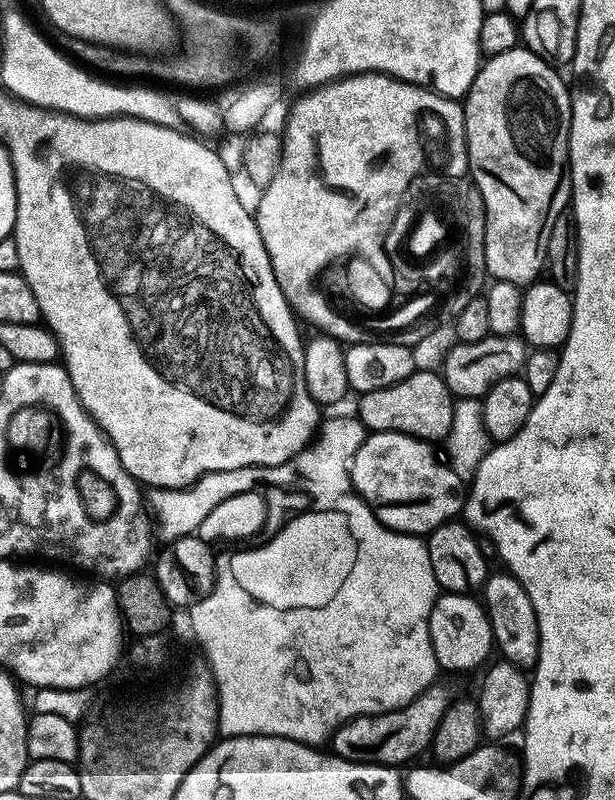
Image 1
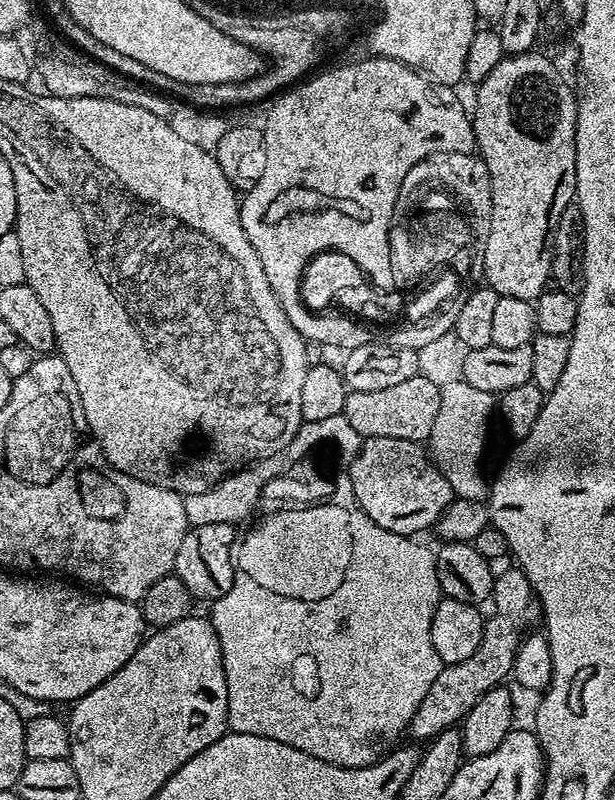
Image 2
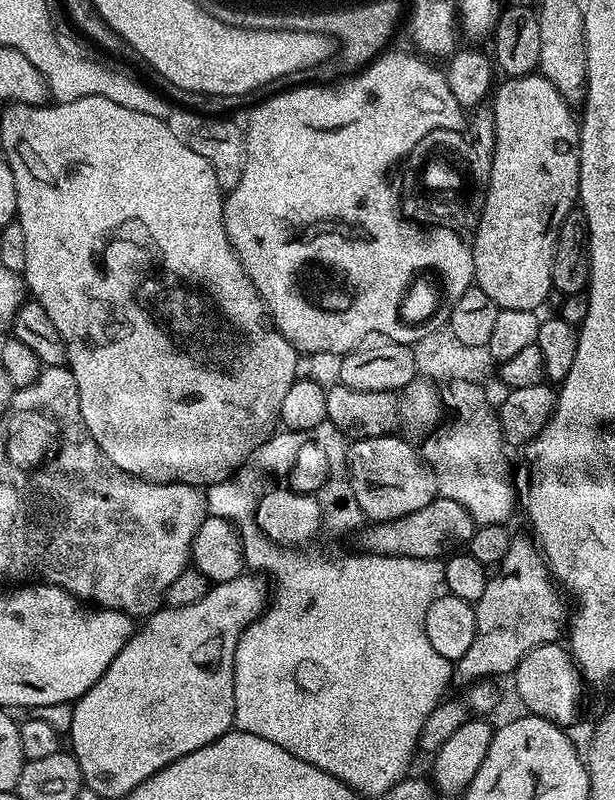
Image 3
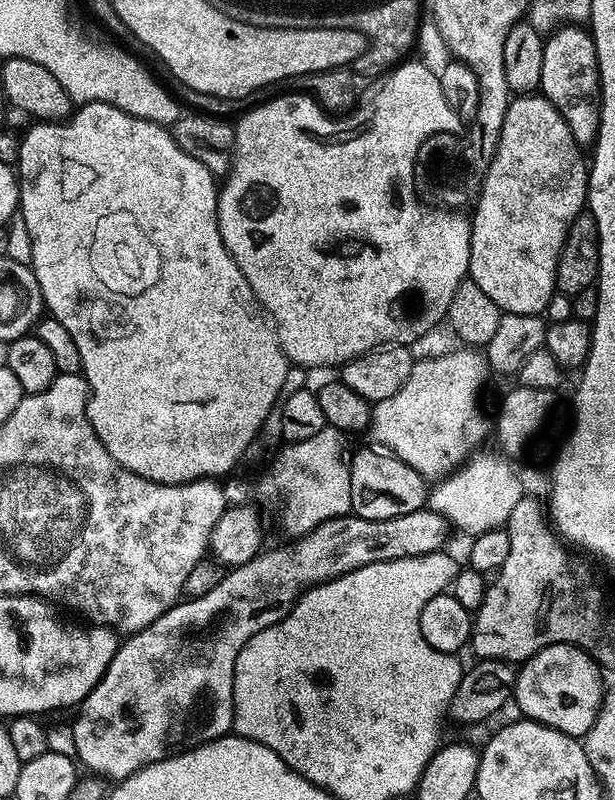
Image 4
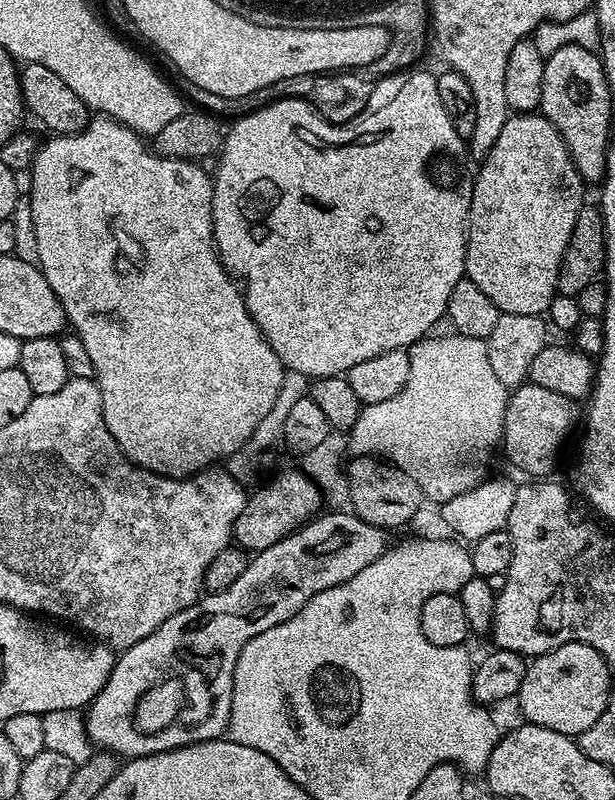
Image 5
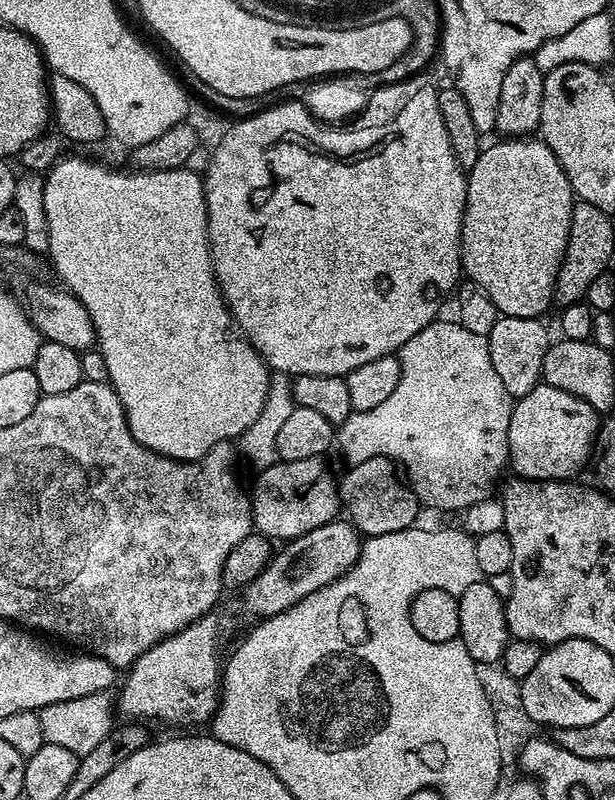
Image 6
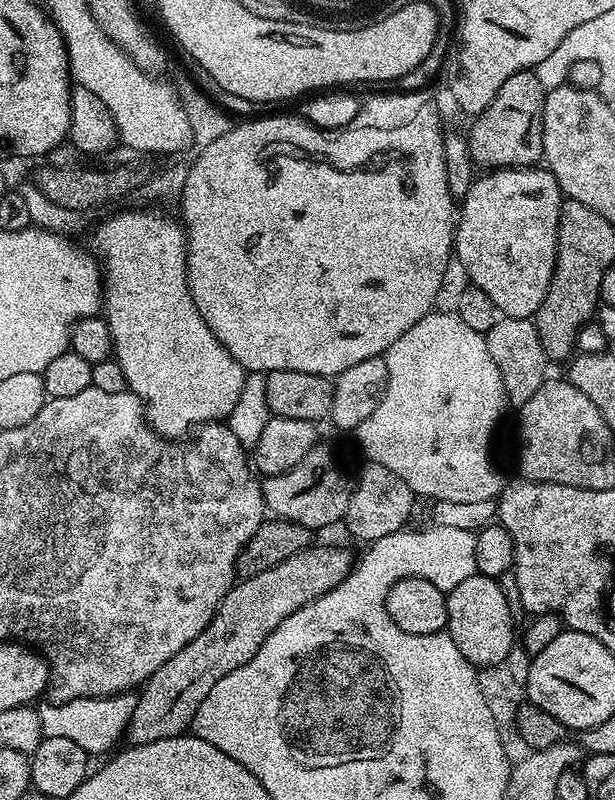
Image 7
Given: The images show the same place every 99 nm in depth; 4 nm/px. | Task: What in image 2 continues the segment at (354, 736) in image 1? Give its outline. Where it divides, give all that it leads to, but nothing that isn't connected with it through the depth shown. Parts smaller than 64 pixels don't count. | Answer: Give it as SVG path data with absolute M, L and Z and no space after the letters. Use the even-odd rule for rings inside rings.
M512 566L509 572L495 577L490 604L496 609L484 622L482 642L478 642L478 650L466 658L466 662L445 664L440 669L438 678L434 678L430 690L426 690L426 698L414 710L414 718L408 723L407 731L412 732L416 740L431 741L444 729L459 725L466 713L492 688L501 687L504 679L512 676L512 667L517 650L520 649L522 637L535 620L542 616L542 605L536 591L530 586L526 574L519 566ZM528 628L528 629L527 629Z

